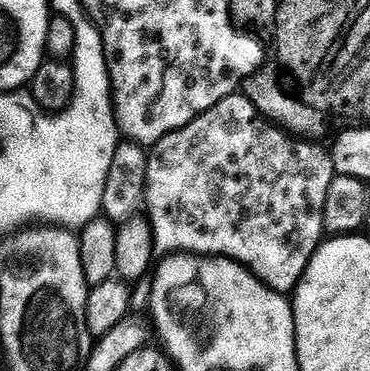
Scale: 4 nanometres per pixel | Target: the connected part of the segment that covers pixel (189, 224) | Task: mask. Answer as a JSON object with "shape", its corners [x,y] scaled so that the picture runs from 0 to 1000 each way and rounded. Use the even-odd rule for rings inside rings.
{"shape":[[[665,253],[614,259],[586,286],[562,302],[546,302],[522,329],[503,334],[489,350],[457,361],[443,377],[416,391],[414,418],[400,437],[400,474],[395,496],[392,561],[408,569],[403,596],[416,636],[419,677],[430,685],[524,685],[530,690],[586,690],[632,701],[657,714],[668,730],[711,765],[722,765],[743,787],[768,792],[795,790],[797,774],[814,760],[846,685],[878,644],[873,580],[878,577],[878,539],[886,531],[892,493],[911,472],[905,439],[895,431],[895,412],[862,383],[832,383],[819,372],[800,372],[768,348],[746,340],[703,296]]]}

